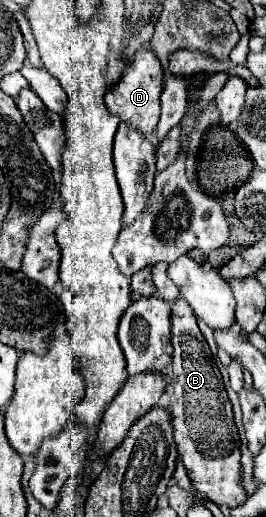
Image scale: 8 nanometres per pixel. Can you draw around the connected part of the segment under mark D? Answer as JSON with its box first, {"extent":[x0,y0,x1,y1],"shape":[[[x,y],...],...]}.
{"extent":[104,48,164,136],"shape":[[[142,48],[136,52],[134,60],[126,66],[122,80],[114,86],[112,92],[106,94],[104,100],[106,100],[110,114],[114,114],[122,122],[138,128],[138,132],[142,132],[144,136],[150,136],[158,124],[158,118],[160,118],[162,84],[164,84],[164,72],[162,72],[160,60],[148,48]]]}

